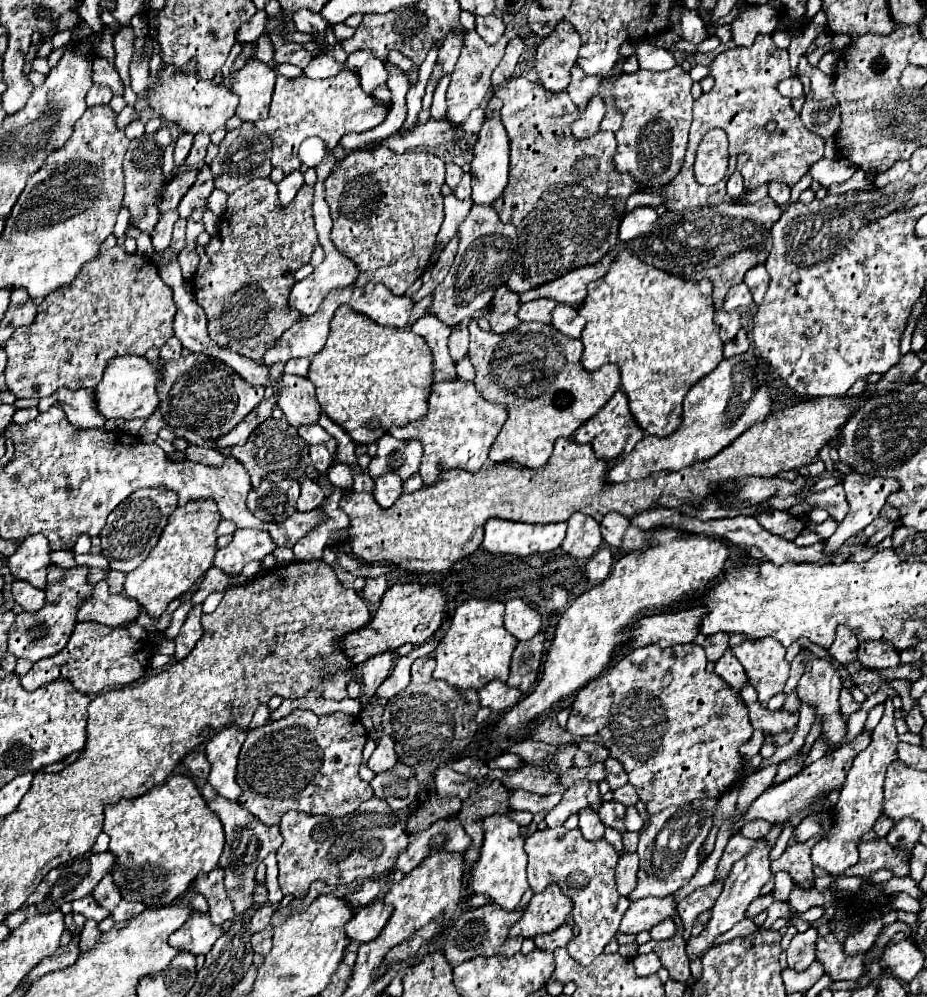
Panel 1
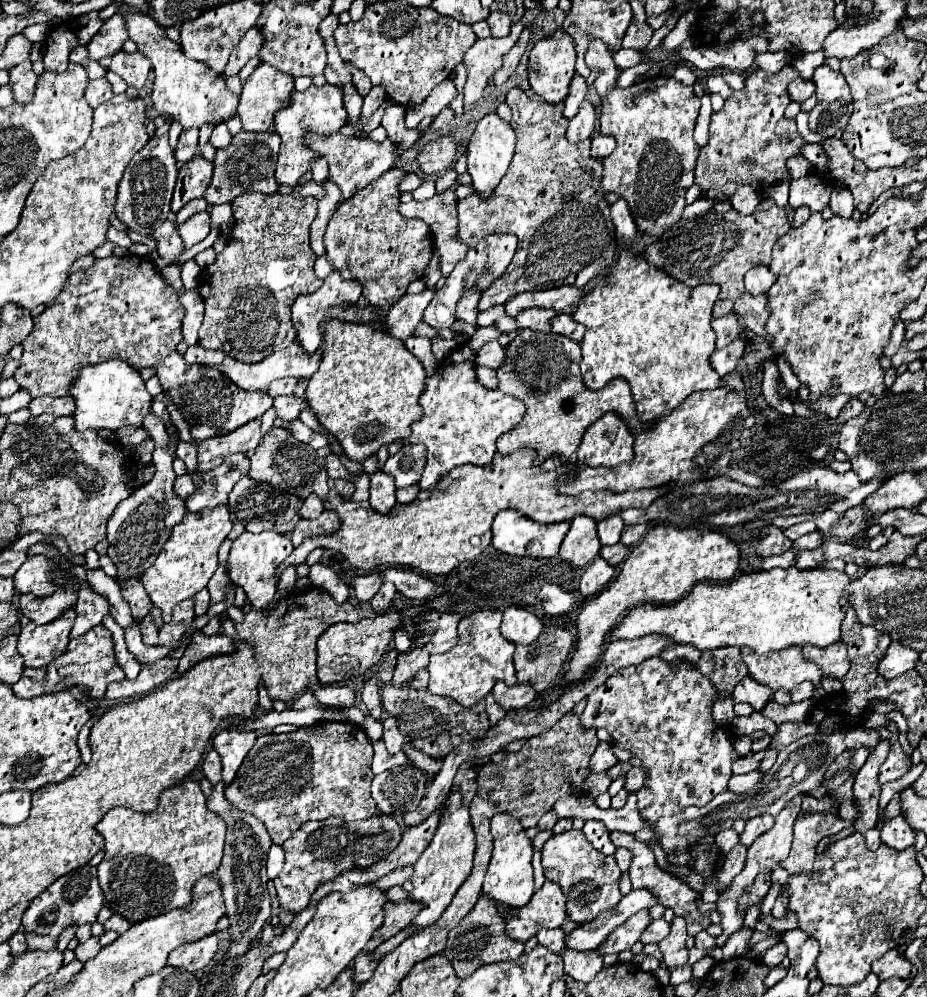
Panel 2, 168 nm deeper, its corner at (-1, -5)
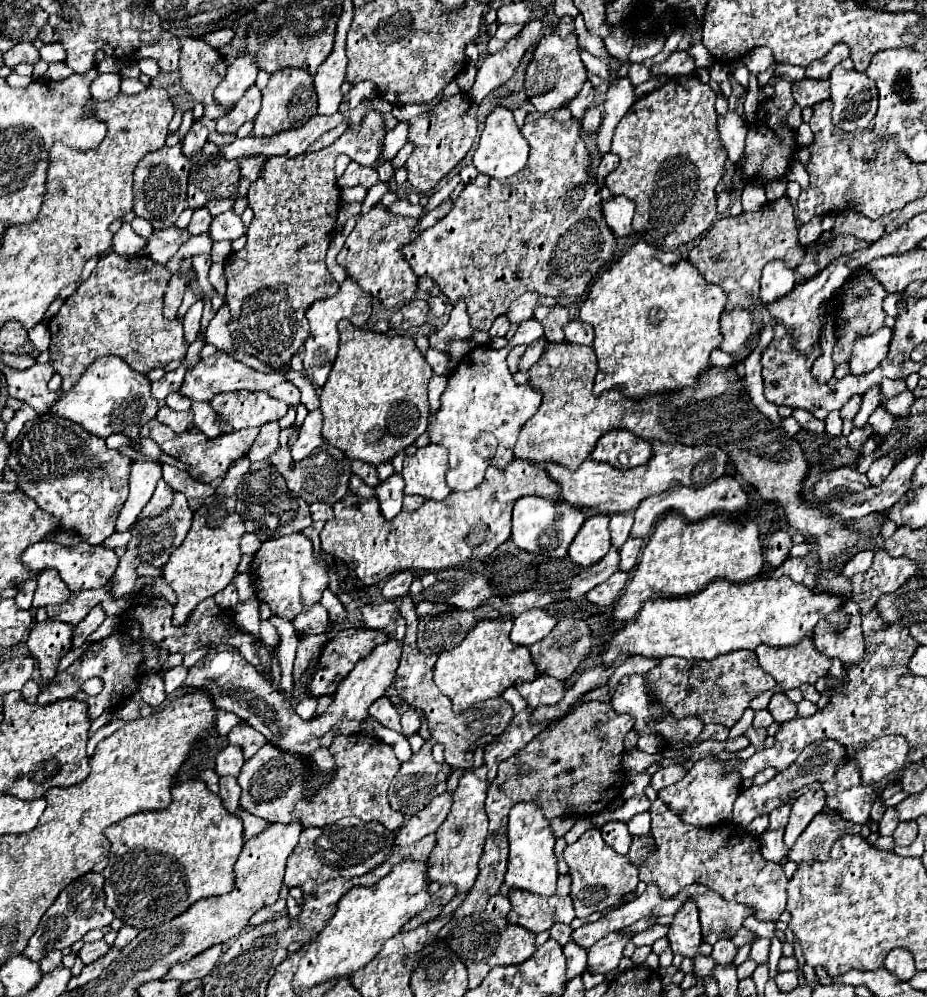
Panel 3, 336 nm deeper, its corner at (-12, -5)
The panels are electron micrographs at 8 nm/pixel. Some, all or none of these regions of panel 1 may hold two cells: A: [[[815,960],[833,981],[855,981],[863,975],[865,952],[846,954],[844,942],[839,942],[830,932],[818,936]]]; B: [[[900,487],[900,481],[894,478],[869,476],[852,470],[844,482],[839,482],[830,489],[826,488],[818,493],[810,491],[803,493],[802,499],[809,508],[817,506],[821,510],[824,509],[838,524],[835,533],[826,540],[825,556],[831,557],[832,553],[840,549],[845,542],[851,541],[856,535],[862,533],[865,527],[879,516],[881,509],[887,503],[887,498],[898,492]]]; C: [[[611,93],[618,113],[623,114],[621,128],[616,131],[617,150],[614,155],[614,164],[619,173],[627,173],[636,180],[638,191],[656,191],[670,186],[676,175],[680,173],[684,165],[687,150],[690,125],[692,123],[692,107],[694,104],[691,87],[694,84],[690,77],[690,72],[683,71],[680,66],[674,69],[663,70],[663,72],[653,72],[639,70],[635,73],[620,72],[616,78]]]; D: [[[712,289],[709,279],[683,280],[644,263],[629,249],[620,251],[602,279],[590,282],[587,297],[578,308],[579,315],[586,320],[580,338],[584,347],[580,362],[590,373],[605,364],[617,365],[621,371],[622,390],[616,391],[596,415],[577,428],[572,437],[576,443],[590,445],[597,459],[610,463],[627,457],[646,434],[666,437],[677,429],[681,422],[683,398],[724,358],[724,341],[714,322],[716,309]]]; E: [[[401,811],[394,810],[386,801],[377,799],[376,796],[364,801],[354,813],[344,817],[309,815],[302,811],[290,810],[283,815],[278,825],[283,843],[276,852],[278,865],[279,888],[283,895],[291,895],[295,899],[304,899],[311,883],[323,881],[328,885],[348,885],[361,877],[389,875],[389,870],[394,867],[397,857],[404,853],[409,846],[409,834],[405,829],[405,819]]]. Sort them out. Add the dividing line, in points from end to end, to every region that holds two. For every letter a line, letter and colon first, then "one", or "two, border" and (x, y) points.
A: one
B: two, border (842, 482), (849, 508), (838, 524)
C: one
D: two, border (622, 389), (628, 401), (628, 409), (636, 425), (645, 434)
E: one

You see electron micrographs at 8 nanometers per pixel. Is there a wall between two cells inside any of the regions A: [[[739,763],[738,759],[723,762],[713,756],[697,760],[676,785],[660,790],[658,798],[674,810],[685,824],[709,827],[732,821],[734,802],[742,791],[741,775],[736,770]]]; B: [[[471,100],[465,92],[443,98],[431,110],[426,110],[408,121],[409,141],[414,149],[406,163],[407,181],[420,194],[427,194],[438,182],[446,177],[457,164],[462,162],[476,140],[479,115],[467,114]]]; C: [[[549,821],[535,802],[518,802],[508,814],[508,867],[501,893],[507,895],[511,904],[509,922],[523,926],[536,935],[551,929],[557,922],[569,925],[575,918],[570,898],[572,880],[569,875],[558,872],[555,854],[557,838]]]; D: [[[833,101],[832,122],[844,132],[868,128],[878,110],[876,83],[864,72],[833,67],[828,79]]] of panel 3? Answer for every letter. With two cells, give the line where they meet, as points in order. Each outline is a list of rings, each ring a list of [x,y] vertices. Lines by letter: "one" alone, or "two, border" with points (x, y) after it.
A: one
B: one
C: two, border (560, 875), (556, 890), (551, 894), (538, 895), (519, 888), (511, 888), (507, 894)
D: one

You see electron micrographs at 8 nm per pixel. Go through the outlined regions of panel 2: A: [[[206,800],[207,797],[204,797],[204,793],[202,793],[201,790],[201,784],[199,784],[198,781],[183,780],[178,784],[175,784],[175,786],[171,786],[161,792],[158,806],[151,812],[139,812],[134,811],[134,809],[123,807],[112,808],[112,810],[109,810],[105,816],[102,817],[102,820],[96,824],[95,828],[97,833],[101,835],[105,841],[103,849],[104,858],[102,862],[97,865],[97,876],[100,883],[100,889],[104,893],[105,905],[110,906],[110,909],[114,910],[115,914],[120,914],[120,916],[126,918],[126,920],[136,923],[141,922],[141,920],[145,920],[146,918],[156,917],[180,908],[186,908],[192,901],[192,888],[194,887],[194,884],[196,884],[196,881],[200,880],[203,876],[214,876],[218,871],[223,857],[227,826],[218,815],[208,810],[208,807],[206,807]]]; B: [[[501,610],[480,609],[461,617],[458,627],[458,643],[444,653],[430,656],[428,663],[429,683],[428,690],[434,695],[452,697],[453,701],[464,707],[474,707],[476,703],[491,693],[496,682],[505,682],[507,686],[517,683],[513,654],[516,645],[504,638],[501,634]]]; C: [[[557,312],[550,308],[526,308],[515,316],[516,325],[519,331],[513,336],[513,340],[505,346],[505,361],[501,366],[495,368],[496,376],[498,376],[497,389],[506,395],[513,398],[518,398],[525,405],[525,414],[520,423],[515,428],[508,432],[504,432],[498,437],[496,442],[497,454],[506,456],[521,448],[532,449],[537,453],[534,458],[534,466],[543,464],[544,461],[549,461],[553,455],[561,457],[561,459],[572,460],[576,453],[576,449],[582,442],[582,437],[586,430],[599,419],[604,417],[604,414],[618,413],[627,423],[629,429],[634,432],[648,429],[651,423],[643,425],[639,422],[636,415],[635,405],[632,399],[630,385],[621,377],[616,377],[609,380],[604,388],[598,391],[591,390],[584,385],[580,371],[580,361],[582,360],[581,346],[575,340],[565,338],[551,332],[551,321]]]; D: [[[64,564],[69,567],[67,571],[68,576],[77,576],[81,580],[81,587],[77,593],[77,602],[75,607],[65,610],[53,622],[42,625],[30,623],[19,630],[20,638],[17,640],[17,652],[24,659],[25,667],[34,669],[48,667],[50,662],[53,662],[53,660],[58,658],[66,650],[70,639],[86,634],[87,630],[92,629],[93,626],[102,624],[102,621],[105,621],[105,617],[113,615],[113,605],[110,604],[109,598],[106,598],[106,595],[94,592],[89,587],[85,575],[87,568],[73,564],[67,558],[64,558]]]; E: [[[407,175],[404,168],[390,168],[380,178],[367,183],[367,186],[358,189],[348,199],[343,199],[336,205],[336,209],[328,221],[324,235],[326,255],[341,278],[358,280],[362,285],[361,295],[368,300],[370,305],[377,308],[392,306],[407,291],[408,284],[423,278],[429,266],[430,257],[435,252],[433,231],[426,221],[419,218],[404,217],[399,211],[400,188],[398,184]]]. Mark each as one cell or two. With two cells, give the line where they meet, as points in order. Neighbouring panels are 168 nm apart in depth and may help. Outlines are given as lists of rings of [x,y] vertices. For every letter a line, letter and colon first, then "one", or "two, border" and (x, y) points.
A: one
B: one
C: two, border (519, 329), (528, 327), (530, 329), (550, 332)
D: two, border (75, 607), (76, 615), (68, 636), (70, 638)
E: one

